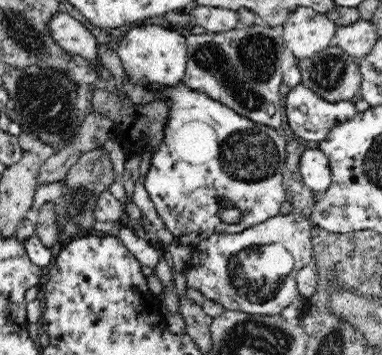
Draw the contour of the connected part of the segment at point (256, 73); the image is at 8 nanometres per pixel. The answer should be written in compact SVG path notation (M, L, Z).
M264 24L239 26L228 32L189 35L186 37L188 62L182 82L188 88L206 94L208 97L213 98L214 101L229 107L243 117L248 117L250 121L258 125L265 125L276 131L285 129L286 112L285 107L283 108L283 105L280 105L282 96L279 91L279 87L283 83L283 71L281 70L283 45L282 26L272 28Z

